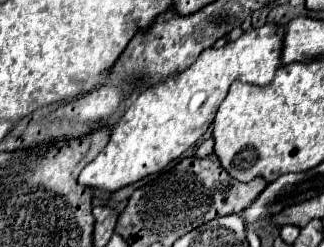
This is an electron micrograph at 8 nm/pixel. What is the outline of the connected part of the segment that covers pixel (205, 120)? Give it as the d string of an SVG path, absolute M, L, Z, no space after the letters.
M265 23L259 29L245 31L233 43L227 43L219 49L205 49L193 61L193 65L187 67L187 71L181 71L181 75L147 87L113 127L105 149L81 171L79 183L91 189L117 191L129 183L161 171L185 149L193 147L209 129L233 81L241 79L253 85L267 85L273 81L275 71L281 67L283 35L283 25Z

